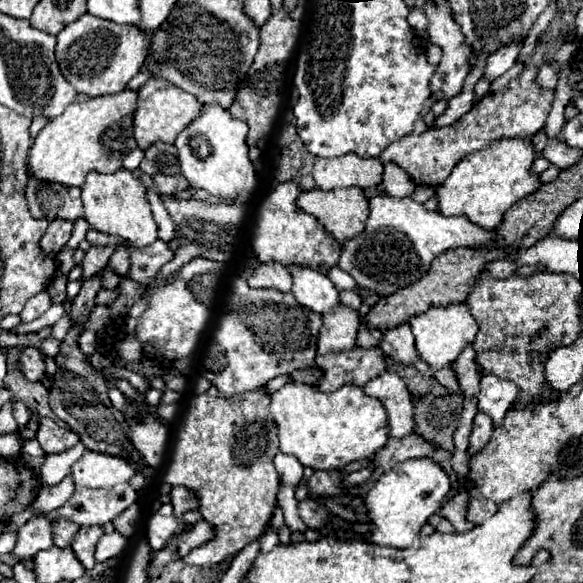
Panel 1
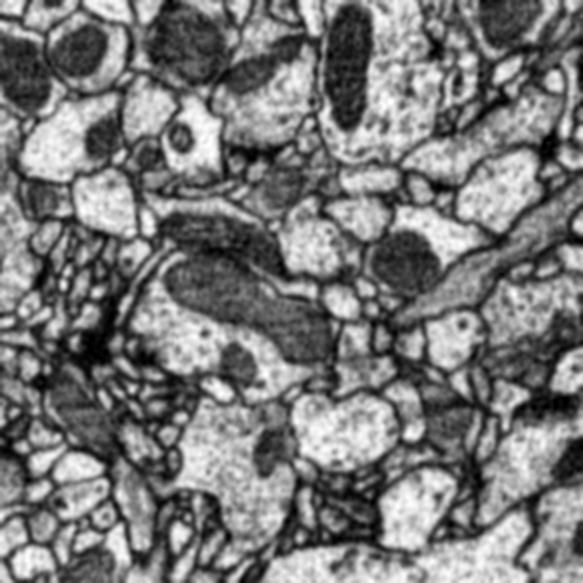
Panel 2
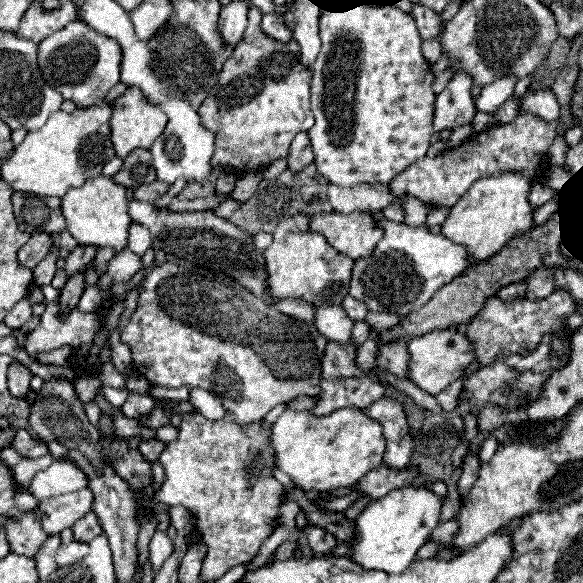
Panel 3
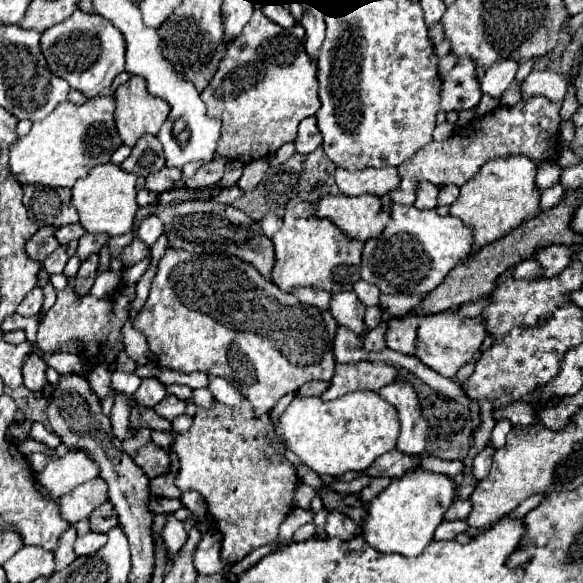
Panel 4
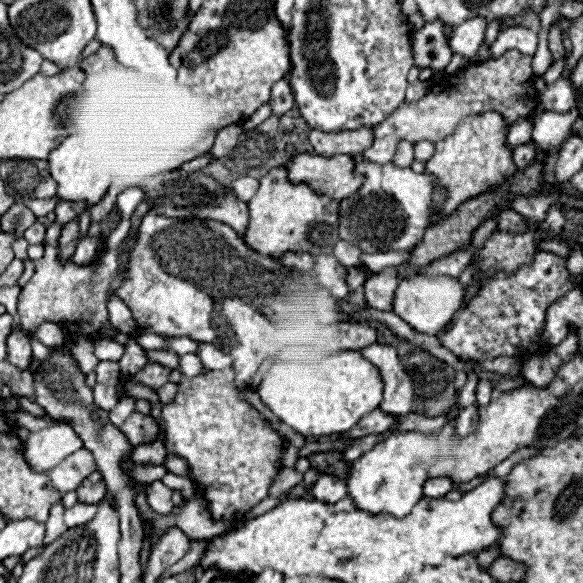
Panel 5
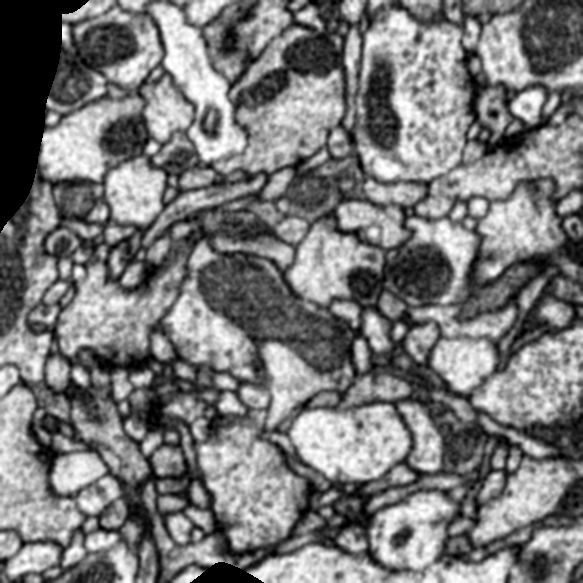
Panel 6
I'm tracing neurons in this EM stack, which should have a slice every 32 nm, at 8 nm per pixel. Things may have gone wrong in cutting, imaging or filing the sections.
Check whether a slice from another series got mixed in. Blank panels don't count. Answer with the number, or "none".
none

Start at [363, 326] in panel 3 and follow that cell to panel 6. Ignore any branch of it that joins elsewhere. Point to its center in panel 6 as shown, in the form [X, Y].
[399, 328]

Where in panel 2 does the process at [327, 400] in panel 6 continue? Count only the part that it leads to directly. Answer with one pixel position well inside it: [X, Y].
[317, 384]

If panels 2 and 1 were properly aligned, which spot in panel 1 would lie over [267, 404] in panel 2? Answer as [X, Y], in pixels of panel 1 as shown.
[244, 398]

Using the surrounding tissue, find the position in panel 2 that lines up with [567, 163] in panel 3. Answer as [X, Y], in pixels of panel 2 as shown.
[575, 141]

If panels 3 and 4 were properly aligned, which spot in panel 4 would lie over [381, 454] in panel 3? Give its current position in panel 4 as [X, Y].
[396, 436]

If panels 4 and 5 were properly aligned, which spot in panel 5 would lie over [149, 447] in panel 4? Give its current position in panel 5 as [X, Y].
[134, 414]

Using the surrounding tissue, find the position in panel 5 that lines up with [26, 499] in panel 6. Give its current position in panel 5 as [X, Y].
[2, 482]

